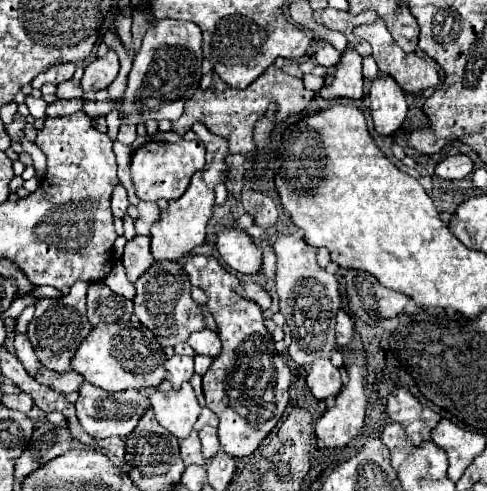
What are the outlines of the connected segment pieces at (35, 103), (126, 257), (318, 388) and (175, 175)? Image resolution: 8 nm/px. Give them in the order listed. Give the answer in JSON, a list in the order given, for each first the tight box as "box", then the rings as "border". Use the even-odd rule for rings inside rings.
[{"box":[25,96,47,118],"border":[[[27,96],[27,98],[25,98],[25,104],[27,104],[29,114],[31,114],[33,118],[45,118],[45,108],[47,108],[47,104],[45,104],[43,98]]]},{"box":[121,236,153,282],"border":[[[137,236],[135,240],[127,242],[121,262],[125,266],[129,282],[135,282],[153,264],[153,256],[151,256],[151,250],[149,250],[149,238]]]},{"box":[307,358,343,400],"border":[[[317,358],[313,362],[311,372],[307,374],[307,386],[317,400],[327,400],[331,396],[337,396],[343,388],[341,370],[335,368],[331,360]]]},{"box":[131,140,205,200],"border":[[[179,140],[175,144],[169,142],[145,142],[139,150],[133,152],[131,158],[131,180],[135,184],[137,196],[141,200],[175,200],[183,196],[191,176],[205,166],[205,146],[197,140]]]}]

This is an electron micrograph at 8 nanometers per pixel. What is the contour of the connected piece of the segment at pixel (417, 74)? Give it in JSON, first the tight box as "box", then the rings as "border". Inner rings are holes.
{"box":[353,18,439,92],"border":[[[377,18],[373,24],[367,24],[367,26],[357,26],[353,30],[355,36],[367,40],[371,46],[373,46],[373,58],[379,66],[379,72],[381,74],[389,74],[397,80],[397,84],[405,90],[405,92],[421,92],[421,90],[427,90],[427,88],[435,88],[439,84],[439,72],[437,68],[427,62],[425,58],[417,56],[417,54],[405,54],[397,44],[395,40],[391,38],[385,22],[381,18]]]}

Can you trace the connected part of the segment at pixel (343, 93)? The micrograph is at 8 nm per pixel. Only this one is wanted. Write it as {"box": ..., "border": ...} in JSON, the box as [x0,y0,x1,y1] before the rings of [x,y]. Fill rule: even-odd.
{"box":[321,48,363,100],"border":[[[347,48],[341,54],[339,64],[335,66],[335,76],[333,84],[321,92],[325,100],[335,100],[335,98],[351,98],[359,100],[363,96],[363,74],[361,74],[361,56],[353,50]]]}

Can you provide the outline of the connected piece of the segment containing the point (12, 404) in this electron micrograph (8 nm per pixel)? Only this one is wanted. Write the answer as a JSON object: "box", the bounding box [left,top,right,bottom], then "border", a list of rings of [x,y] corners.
{"box":[3,394,33,412],"border":[[[11,394],[11,396],[3,396],[3,406],[11,408],[11,410],[19,410],[19,412],[29,412],[33,408],[33,400],[27,394]]]}

